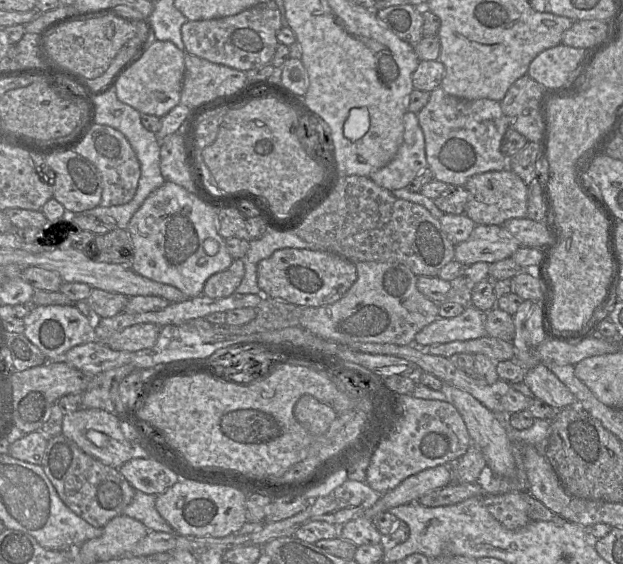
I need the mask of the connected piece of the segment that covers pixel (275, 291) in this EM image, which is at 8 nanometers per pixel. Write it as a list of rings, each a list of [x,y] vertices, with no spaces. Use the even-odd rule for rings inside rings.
[[[283,248],[257,264],[257,284],[261,294],[300,307],[319,307],[336,302],[356,279],[355,263],[325,250]]]

